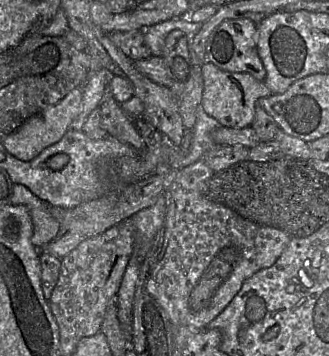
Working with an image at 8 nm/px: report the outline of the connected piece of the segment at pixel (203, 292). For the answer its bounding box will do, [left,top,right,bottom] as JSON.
[146,160,292,330]

